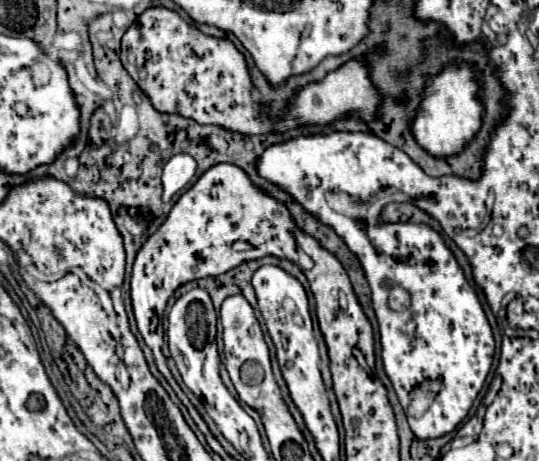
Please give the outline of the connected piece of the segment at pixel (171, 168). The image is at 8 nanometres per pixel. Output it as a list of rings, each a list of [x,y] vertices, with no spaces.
[[[186,153],[174,155],[163,167],[164,195],[162,195],[162,201],[170,201],[174,193],[185,187],[194,176],[196,168],[197,163],[190,155]]]

